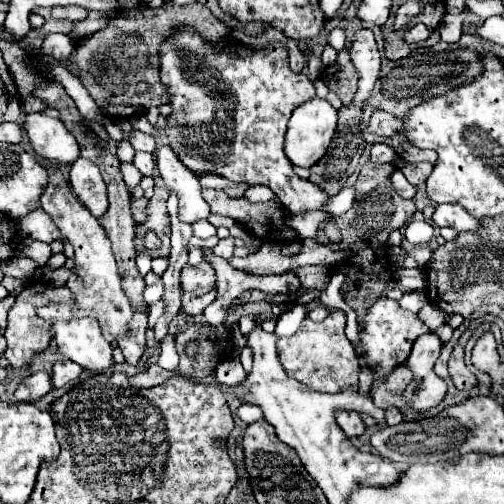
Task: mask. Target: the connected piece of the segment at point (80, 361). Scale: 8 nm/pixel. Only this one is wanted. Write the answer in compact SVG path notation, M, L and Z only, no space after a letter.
M83 317L73 321L57 321L53 331L59 351L77 365L93 373L101 373L113 365L111 345L103 337L95 319Z

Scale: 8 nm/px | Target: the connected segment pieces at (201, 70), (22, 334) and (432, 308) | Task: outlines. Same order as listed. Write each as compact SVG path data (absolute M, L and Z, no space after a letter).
M179 25L179 29L159 45L161 57L161 81L171 97L171 115L165 119L165 135L169 147L175 149L175 155L187 169L197 177L199 173L215 173L225 179L247 183L247 185L265 185L269 187L285 209L289 211L309 211L321 209L327 201L327 193L321 191L315 183L305 181L295 175L291 161L283 153L287 121L295 107L315 97L315 85L307 75L295 75L289 69L287 49L279 43L271 43L263 49L251 49L237 41L233 35L223 37L223 41L203 41L195 29L189 25Z
M33 283L29 285L17 299L15 305L9 309L7 315L7 351L5 357L9 359L11 367L25 367L35 353L41 353L45 349L45 341L51 337L51 323L37 317L37 307L49 305L49 303L71 303L73 293L67 287L53 287L51 283Z
M425 305L421 311L419 311L419 317L421 321L425 321L425 325L433 331L437 327L441 327L445 323L445 313L437 307L437 305Z

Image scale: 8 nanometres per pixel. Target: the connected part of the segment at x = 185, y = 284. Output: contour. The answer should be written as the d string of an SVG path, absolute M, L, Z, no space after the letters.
M201 263L197 267L191 267L191 265L185 265L183 271L181 271L181 287L185 291L191 291L195 295L205 295L209 293L211 289L215 289L215 283L217 283L217 277L215 277L215 271L209 263Z

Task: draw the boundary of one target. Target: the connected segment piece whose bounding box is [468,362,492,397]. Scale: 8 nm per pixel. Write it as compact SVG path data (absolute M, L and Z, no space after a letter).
M469 362L468 368L471 372L473 372L478 380L478 384L474 386L469 392L468 395L470 397L474 397L477 395L489 395L489 391L491 390L492 380L491 377L484 372L479 371Z

